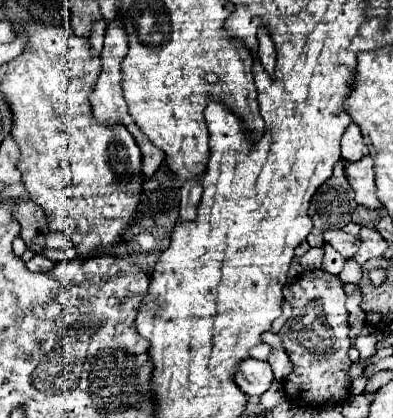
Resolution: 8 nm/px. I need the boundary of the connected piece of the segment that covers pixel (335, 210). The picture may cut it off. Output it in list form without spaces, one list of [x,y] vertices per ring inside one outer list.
[[[338,162],[334,166],[334,174],[316,190],[316,194],[310,200],[308,216],[314,222],[312,236],[318,238],[308,238],[308,244],[324,246],[322,232],[344,228],[350,222],[356,206],[358,204],[354,200],[354,190],[346,180],[344,164]]]

